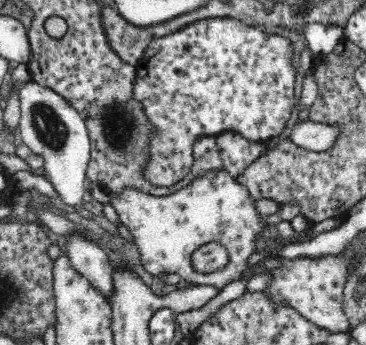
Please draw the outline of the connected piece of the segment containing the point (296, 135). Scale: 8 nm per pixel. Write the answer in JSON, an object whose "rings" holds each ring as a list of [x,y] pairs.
{"rings":[[[296,123],[287,141],[295,147],[307,147],[315,152],[332,149],[339,141],[343,127],[339,124]]]}

